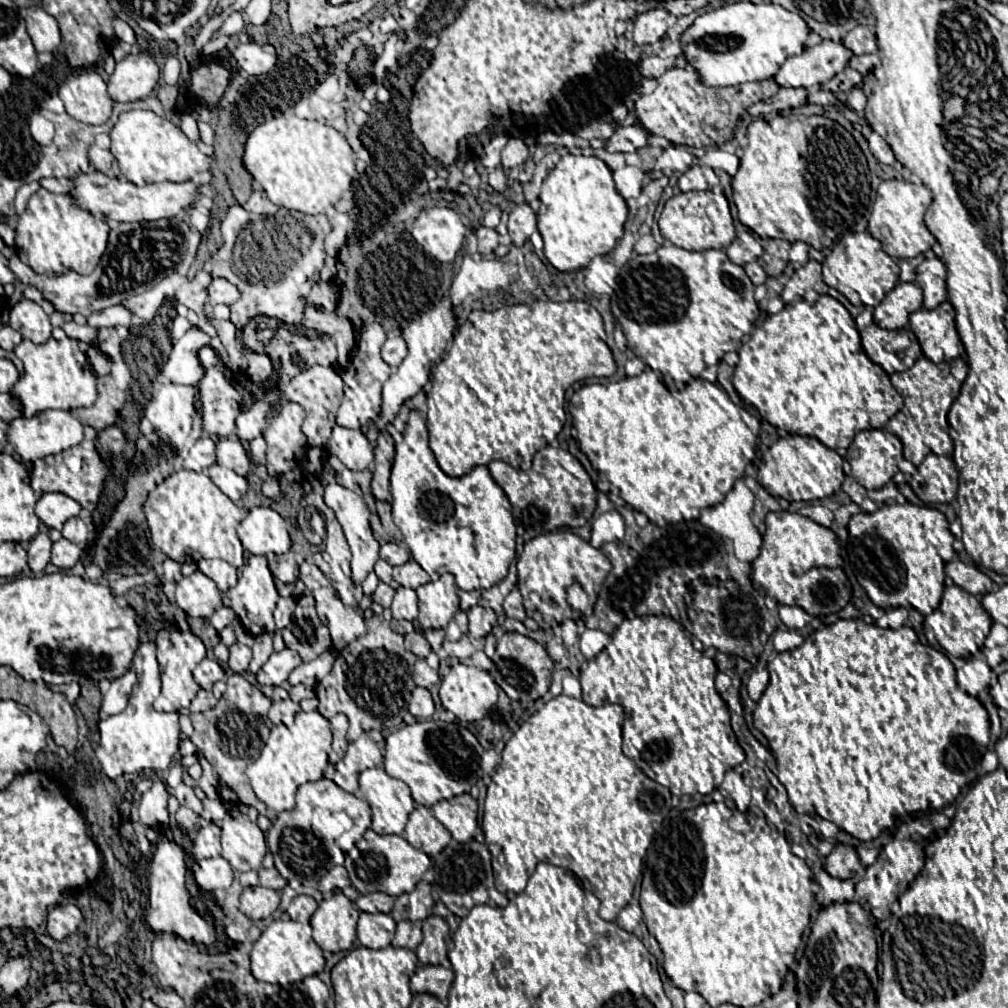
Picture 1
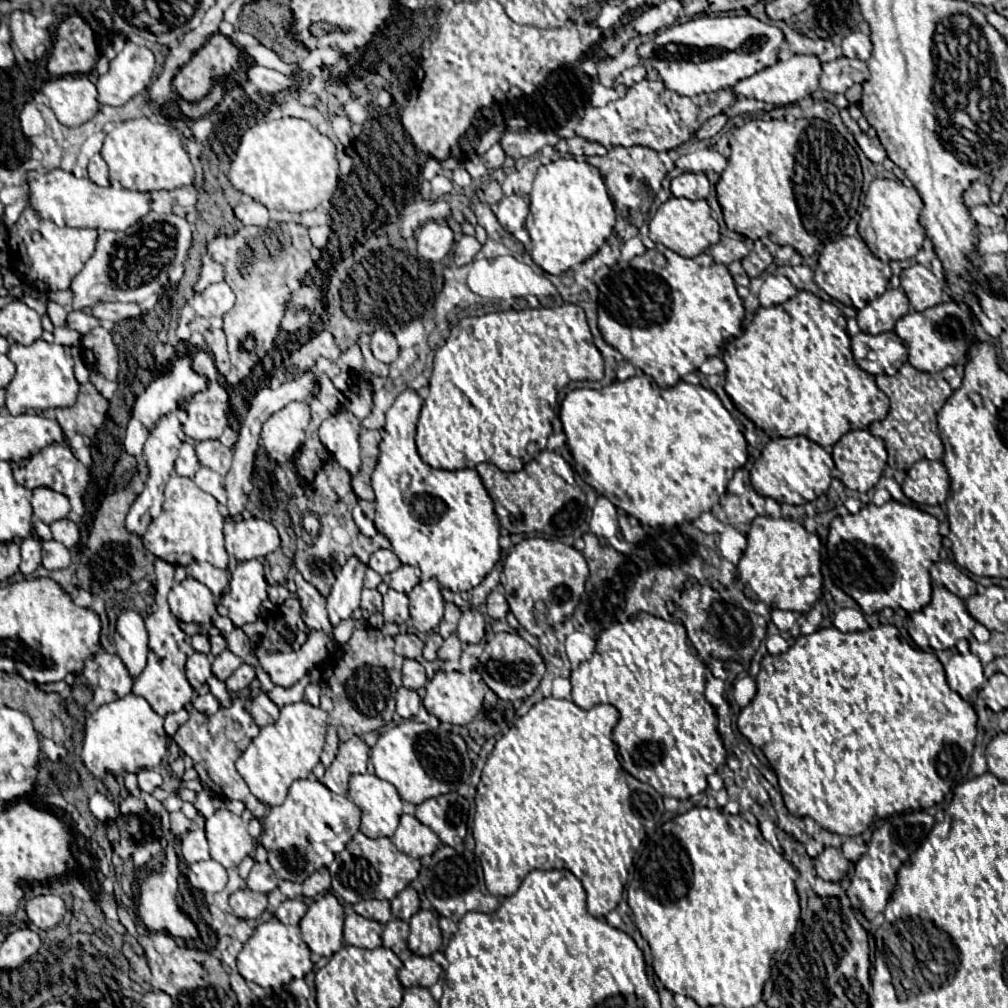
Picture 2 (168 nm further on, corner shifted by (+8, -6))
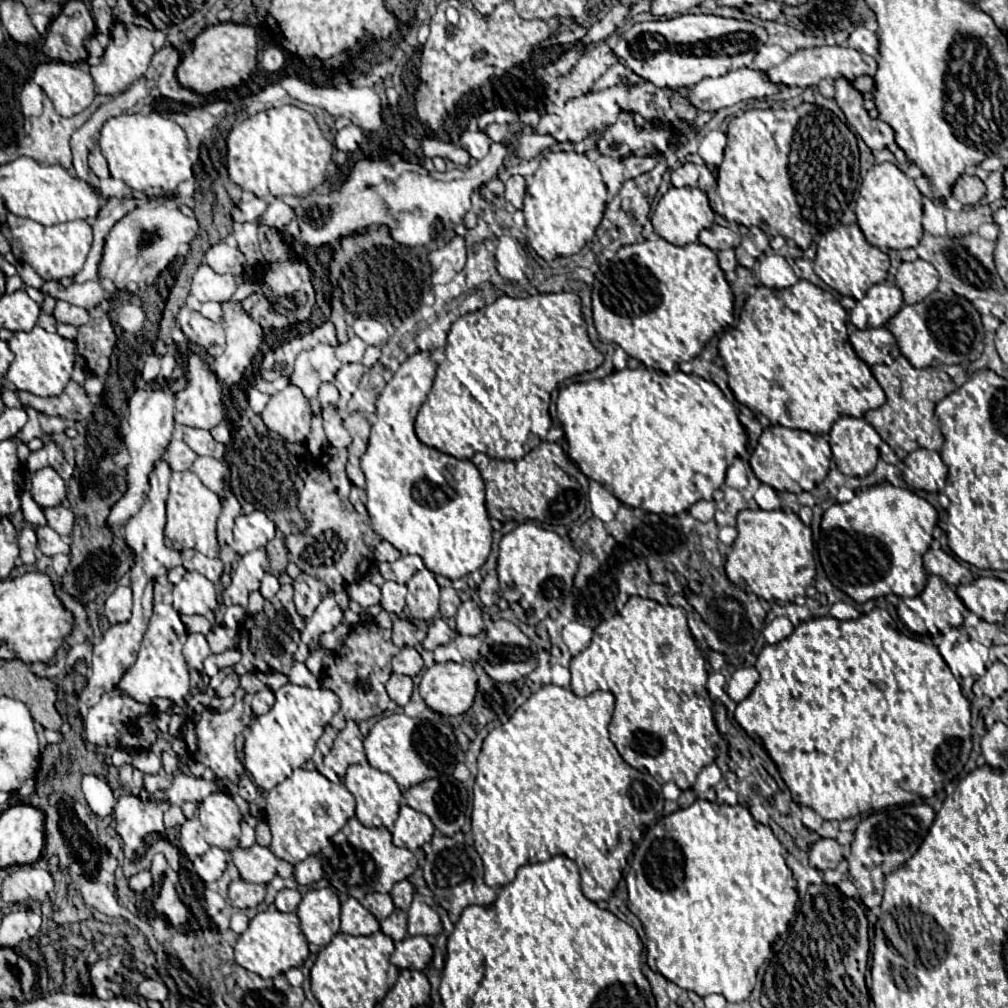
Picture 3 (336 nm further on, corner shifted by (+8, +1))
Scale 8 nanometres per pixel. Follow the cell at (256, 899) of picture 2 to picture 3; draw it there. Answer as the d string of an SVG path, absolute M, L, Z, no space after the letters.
M237 879L229 885L229 899L231 905L239 909L255 909L266 895L266 885L268 883L247 883L243 879Z

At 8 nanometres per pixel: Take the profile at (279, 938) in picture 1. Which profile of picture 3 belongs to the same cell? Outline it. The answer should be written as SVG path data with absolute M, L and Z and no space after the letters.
M277 909L257 913L249 921L249 929L241 933L235 943L235 961L263 979L275 979L277 975L287 973L291 967L301 967L307 957L309 947L299 929L299 917L295 913L279 913Z

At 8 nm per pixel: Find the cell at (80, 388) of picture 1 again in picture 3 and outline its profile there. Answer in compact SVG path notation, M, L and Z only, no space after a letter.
M39 325L29 333L15 333L9 341L9 349L15 353L15 361L11 363L5 379L15 385L17 391L29 391L39 397L61 395L65 385L71 379L73 363L75 363L75 343L63 339L57 333L47 333Z

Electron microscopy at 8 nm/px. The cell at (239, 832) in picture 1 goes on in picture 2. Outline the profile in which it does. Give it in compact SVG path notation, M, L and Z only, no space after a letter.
M225 808L205 820L205 832L211 858L225 868L237 868L239 862L255 850L255 840L249 836L245 822Z

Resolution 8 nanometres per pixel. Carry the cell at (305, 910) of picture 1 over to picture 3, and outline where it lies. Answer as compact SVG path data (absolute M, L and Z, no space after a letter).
M283 889L275 897L275 907L283 913L295 913L301 903L301 893L297 889Z

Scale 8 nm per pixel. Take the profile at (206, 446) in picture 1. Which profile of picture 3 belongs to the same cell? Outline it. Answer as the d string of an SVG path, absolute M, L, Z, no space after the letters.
M173 439L167 447L167 461L171 465L173 471L191 471L193 467L193 461L197 457L207 457L207 456L198 456L185 441L181 439Z

